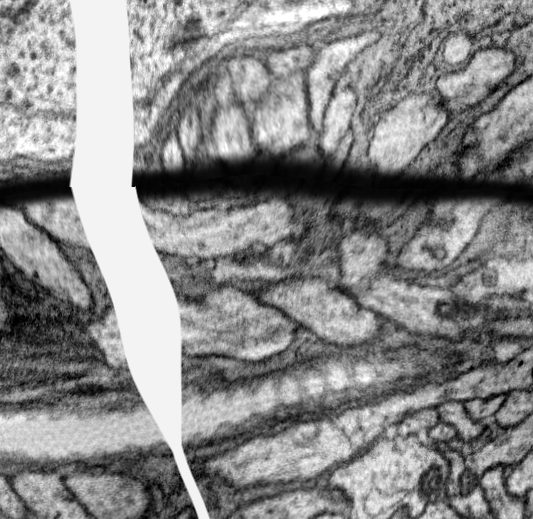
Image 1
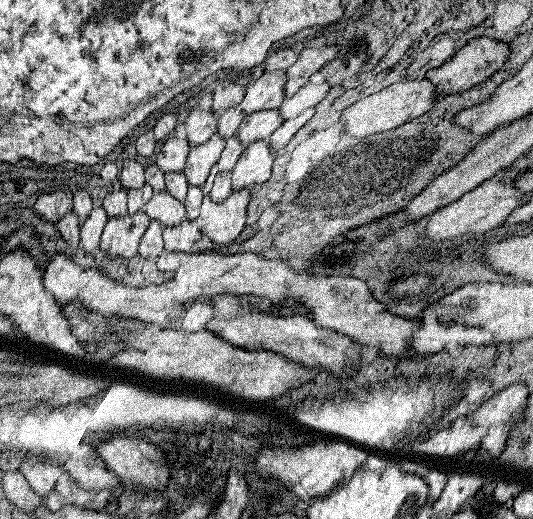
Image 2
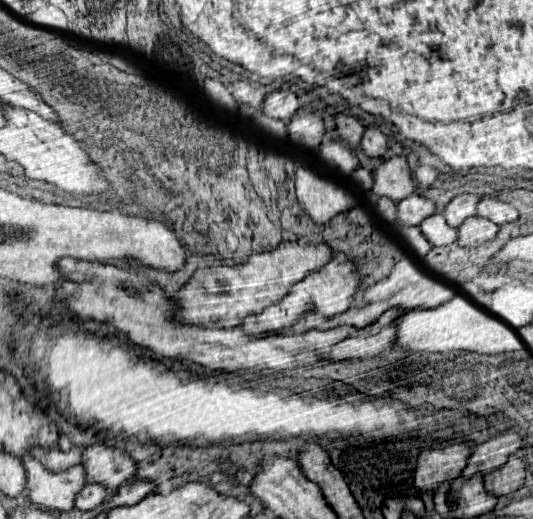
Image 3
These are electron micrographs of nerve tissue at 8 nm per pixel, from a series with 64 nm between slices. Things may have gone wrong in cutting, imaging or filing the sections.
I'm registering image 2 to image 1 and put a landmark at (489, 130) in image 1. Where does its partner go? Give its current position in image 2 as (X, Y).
(470, 119)

